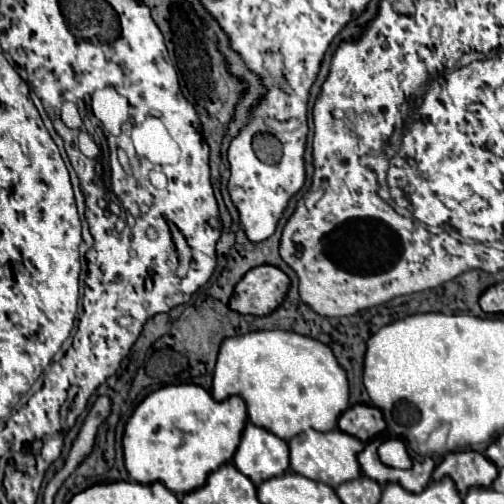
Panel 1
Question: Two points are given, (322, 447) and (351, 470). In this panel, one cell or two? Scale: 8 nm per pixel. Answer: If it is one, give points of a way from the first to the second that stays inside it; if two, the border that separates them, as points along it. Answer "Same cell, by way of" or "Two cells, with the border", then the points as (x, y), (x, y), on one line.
Same cell, by way of (343, 473)

